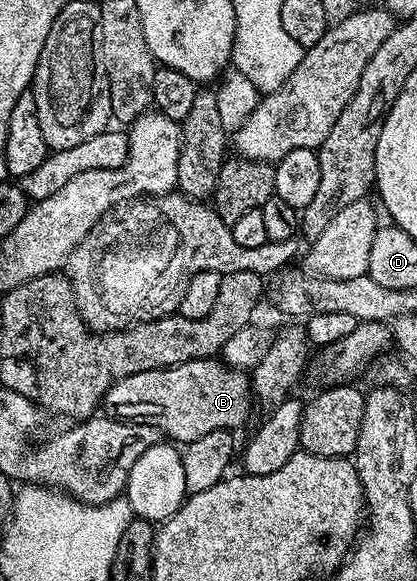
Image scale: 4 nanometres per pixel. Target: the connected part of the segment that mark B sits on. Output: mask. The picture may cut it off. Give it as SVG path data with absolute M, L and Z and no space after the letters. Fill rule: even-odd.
M214 357L125 377L105 395L103 411L110 419L152 425L160 434L162 431L170 435L165 437L184 445L199 441L199 437L207 437L207 433L232 432L233 427L243 426L249 419L253 401L255 394L250 376Z

